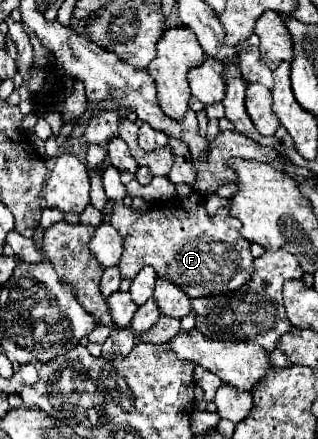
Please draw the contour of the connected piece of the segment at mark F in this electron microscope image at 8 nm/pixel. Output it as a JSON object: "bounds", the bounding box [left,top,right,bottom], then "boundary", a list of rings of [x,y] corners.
{"bounds":[109,191,253,299],"boundary":[[[193,191],[189,197],[173,197],[163,205],[149,205],[145,213],[135,213],[131,207],[123,203],[115,203],[109,211],[109,223],[123,237],[123,257],[119,261],[119,271],[123,279],[133,279],[143,267],[151,265],[157,277],[169,279],[169,283],[181,287],[189,299],[193,297],[209,297],[221,295],[227,291],[235,291],[249,281],[253,275],[253,257],[249,251],[249,241],[241,237],[241,221],[229,215],[225,209],[217,209],[213,215],[207,213],[205,197]]]}

